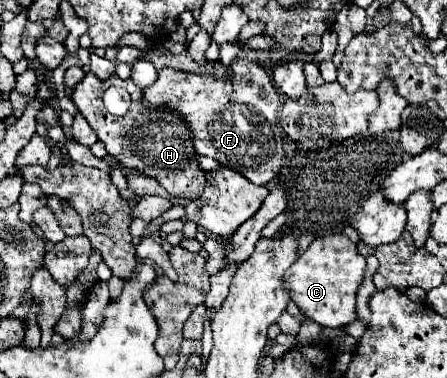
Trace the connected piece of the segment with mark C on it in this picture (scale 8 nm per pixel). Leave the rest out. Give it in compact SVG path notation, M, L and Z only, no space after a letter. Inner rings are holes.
M344 234L316 238L308 250L286 270L284 280L292 302L320 326L338 328L356 320L356 292L364 280L366 258L358 254L356 244Z

